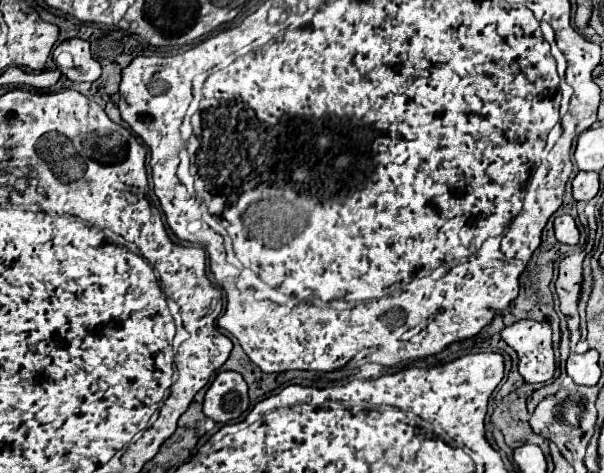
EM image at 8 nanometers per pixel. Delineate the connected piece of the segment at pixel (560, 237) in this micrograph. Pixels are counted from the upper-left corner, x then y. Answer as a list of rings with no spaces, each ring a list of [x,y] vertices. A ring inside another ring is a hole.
[[[561,215],[555,219],[555,237],[559,243],[565,243],[565,245],[577,245],[579,241],[579,229],[573,221],[571,215]]]

